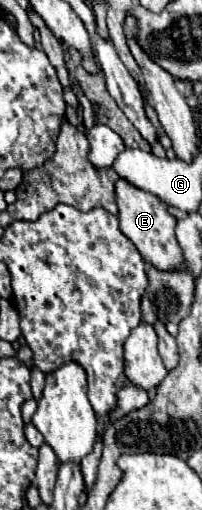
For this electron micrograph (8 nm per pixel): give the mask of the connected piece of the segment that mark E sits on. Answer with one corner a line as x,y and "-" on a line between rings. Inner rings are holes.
121,178
115,182
115,194
117,194
117,206
119,206
121,232
137,246
143,262
147,262
163,272
181,270
185,266
185,258
183,258
181,246
175,238
177,218
173,214
169,214
167,204
161,198
153,196
151,192
135,188
133,184
129,184
127,180
121,180

